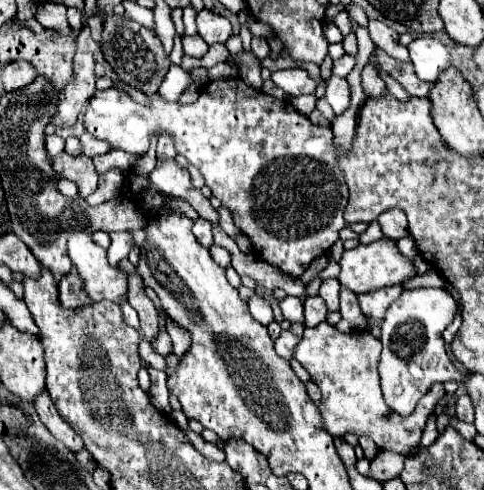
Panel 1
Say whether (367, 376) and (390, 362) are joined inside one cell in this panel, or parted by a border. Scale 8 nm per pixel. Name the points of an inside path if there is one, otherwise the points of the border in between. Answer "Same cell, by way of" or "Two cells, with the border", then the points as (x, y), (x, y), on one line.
Two cells, with the border (380, 338), (382, 353), (378, 372), (383, 397), (394, 413), (398, 413), (400, 416), (408, 416)

